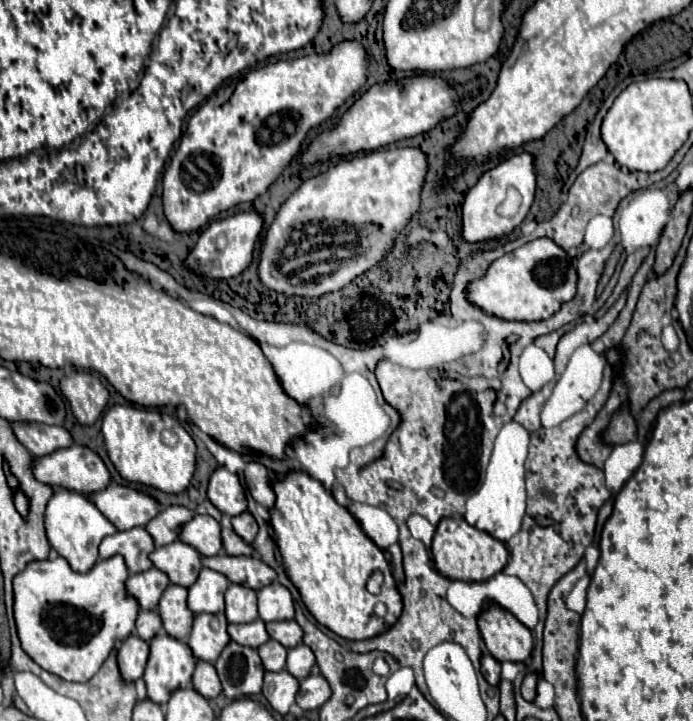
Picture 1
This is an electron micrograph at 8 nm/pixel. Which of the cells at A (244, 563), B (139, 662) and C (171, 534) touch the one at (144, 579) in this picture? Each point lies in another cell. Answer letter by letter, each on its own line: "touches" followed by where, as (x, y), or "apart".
A: apart
B: apart
C: apart

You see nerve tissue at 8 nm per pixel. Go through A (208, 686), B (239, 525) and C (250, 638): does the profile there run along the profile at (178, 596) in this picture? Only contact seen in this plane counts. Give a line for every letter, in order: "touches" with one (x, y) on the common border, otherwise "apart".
A: apart
B: apart
C: apart

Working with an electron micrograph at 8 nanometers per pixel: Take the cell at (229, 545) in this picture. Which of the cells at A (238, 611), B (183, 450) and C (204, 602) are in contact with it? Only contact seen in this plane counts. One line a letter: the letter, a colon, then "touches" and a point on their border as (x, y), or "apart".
A: apart
B: apart
C: apart

